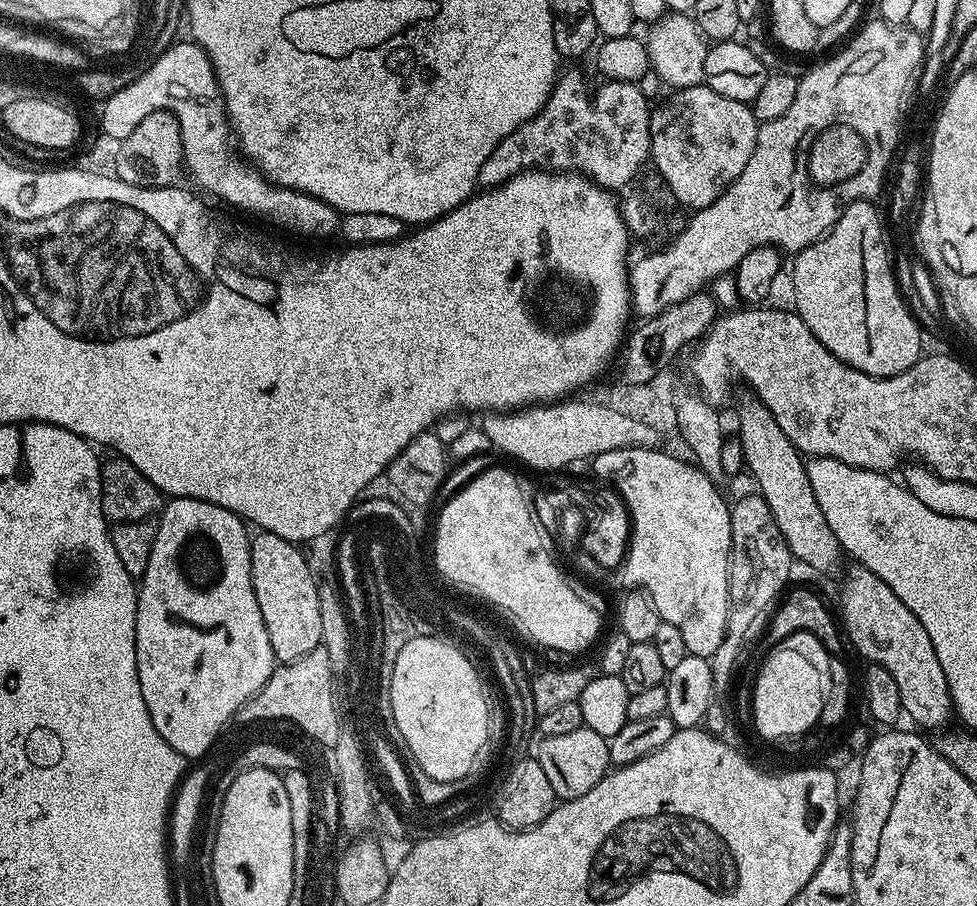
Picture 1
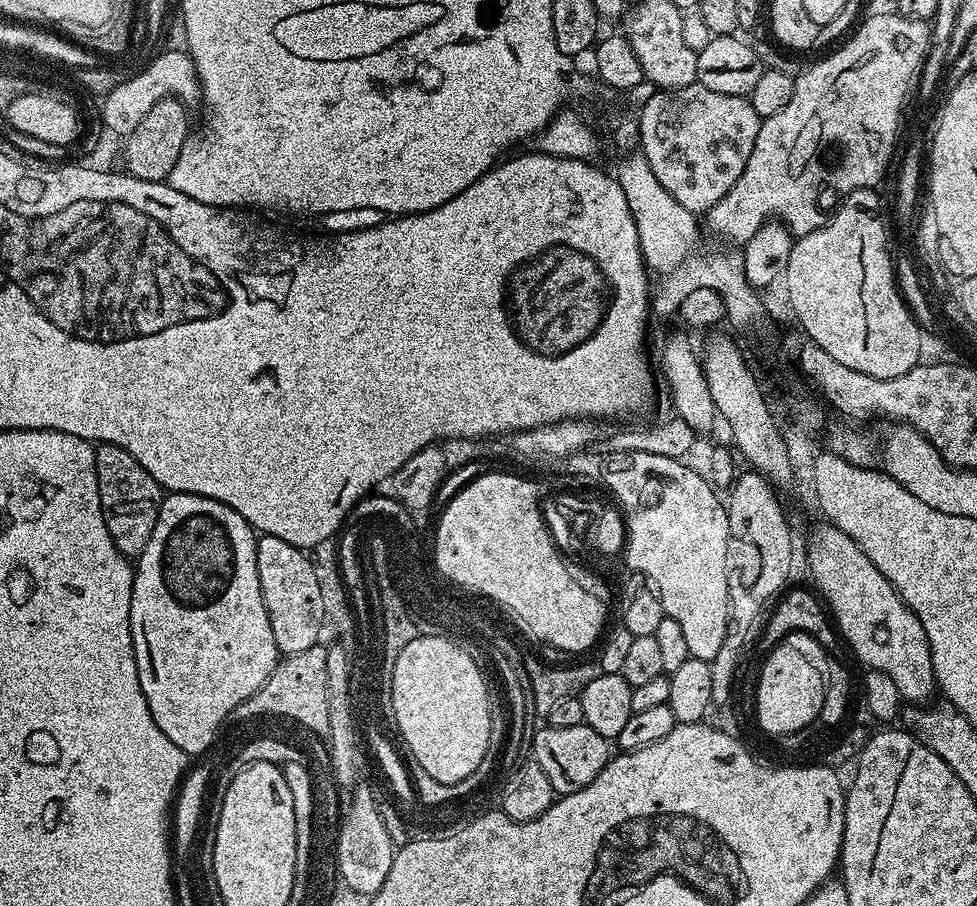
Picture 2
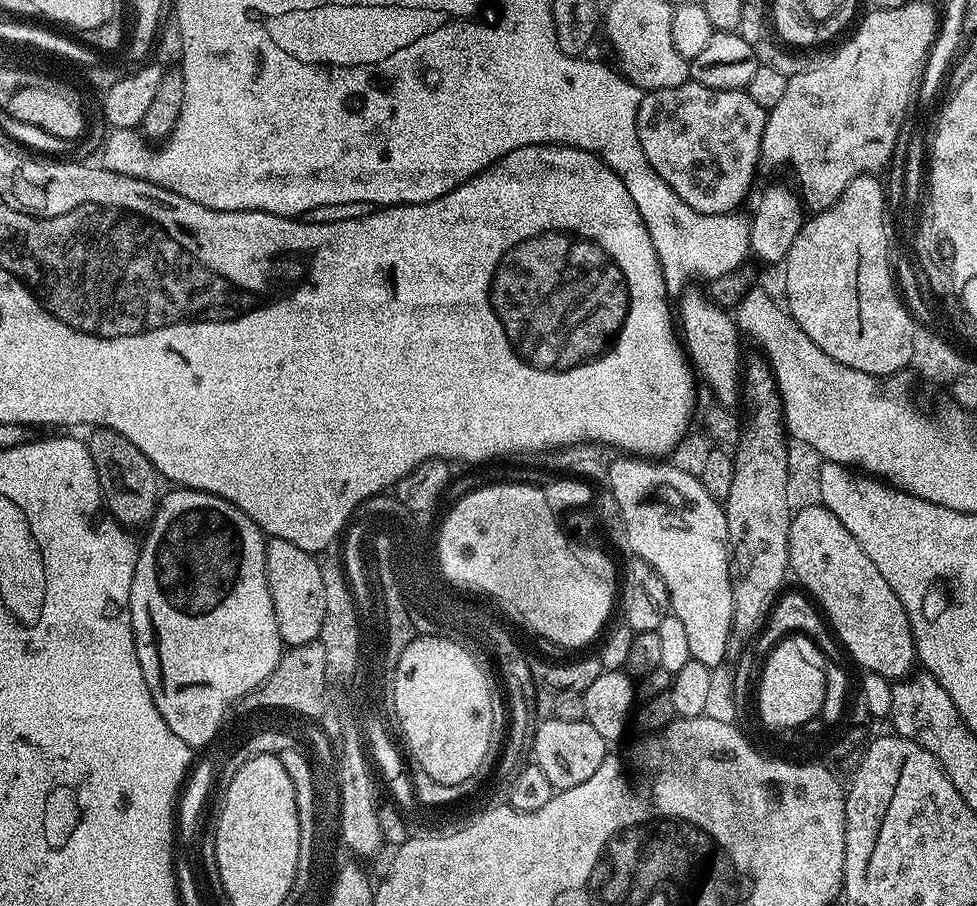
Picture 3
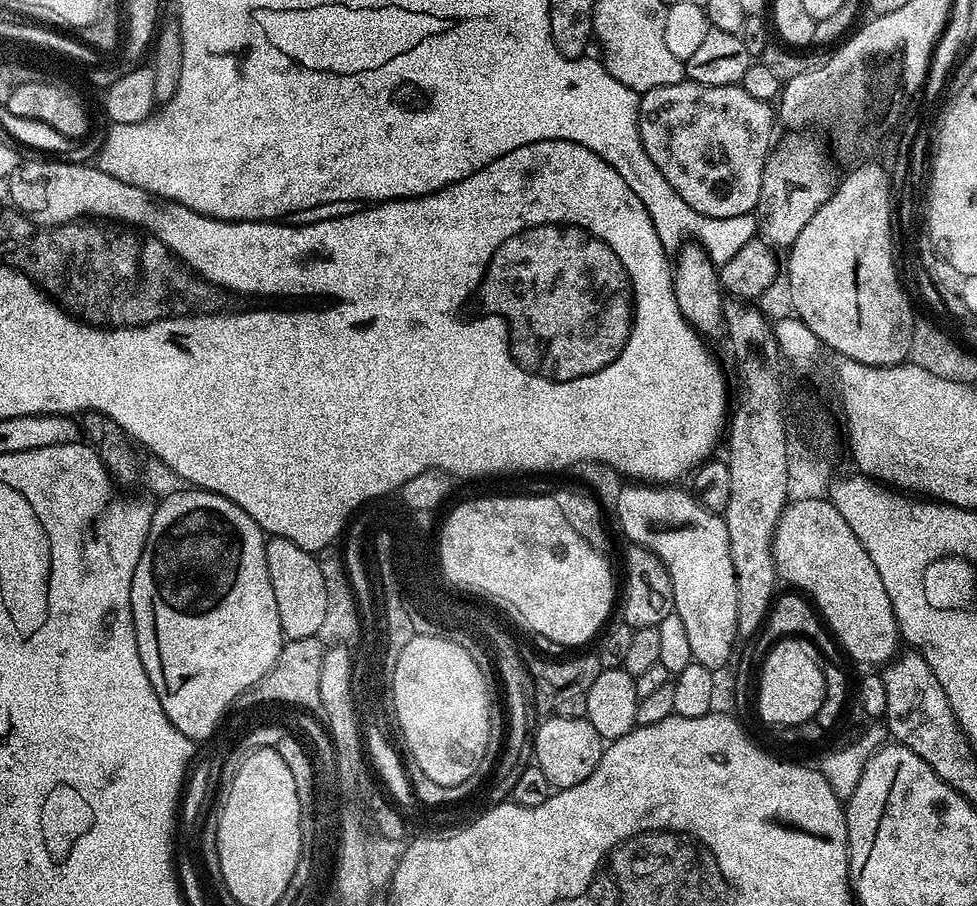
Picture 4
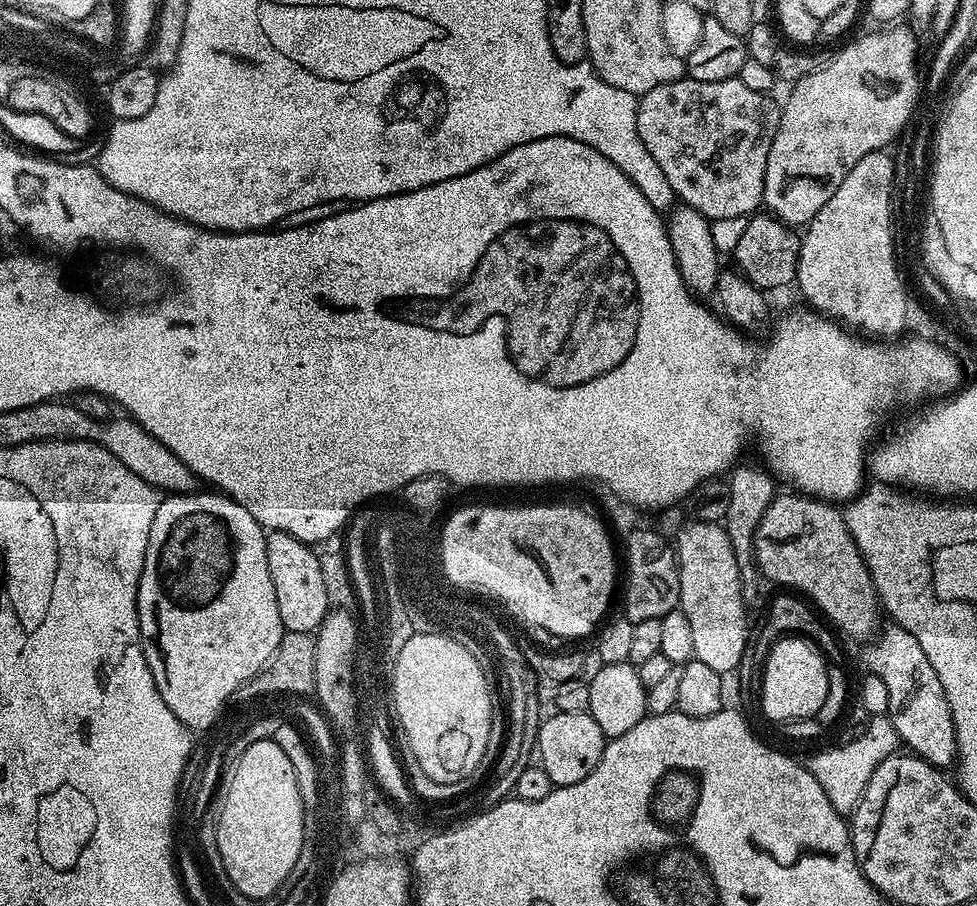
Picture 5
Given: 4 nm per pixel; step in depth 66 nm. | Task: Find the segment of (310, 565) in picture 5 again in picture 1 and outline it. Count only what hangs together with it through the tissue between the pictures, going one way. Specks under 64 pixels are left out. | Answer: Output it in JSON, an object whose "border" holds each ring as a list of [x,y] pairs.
{"border":[[[263,530],[251,537],[250,546],[250,578],[254,586],[254,598],[258,602],[258,610],[262,610],[262,622],[266,622],[266,634],[270,634],[270,646],[274,650],[280,664],[289,664],[302,654],[310,654],[310,650],[321,647],[325,609],[320,606],[320,590],[318,580],[307,565],[305,553],[286,538],[278,538],[278,534],[270,534]]]}

